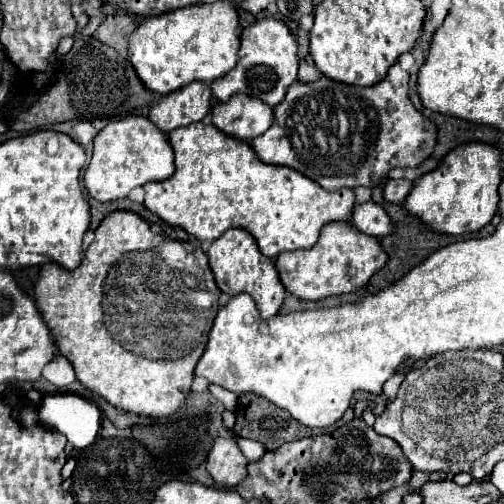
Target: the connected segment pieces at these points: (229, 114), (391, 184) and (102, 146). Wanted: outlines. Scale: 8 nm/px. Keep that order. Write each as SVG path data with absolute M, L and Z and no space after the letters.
M236 94L212 108L210 122L232 138L252 142L270 128L272 108L248 94Z
M388 180L384 186L384 200L386 202L402 202L412 188L410 180Z
M126 116L108 124L94 138L94 156L84 172L84 182L90 196L98 202L126 198L128 192L146 182L166 180L174 174L174 152L168 138L144 116Z

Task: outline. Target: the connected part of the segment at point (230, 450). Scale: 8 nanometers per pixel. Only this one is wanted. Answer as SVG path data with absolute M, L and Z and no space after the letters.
M216 438L206 460L206 470L220 488L234 488L246 478L248 460L240 452L236 440Z

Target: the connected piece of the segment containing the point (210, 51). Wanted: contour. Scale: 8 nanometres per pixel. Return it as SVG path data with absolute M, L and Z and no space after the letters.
M230 2L192 4L172 12L146 18L130 34L128 60L140 82L156 94L170 94L194 80L214 82L236 66L240 36L238 14Z

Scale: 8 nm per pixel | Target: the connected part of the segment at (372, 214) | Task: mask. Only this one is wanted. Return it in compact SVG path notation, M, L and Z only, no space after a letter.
M372 200L364 202L360 206L354 206L350 222L356 230L360 230L368 236L386 236L394 228L388 214L378 204L374 204Z

